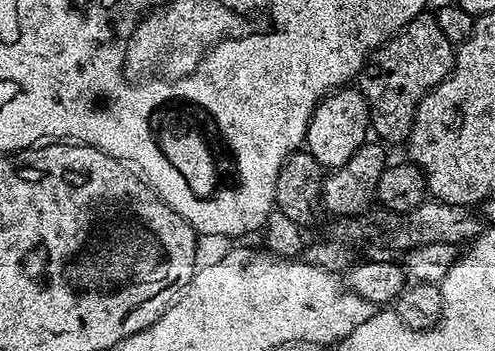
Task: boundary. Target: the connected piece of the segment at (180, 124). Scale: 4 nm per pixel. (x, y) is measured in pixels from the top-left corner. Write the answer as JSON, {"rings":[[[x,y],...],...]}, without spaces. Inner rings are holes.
{"rings":[[[160,98],[152,110],[148,110],[148,138],[154,148],[154,156],[162,160],[162,168],[171,176],[179,176],[180,182],[196,202],[212,202],[227,190],[242,188],[240,162],[236,150],[220,126],[220,118],[196,102],[196,98]]]}

